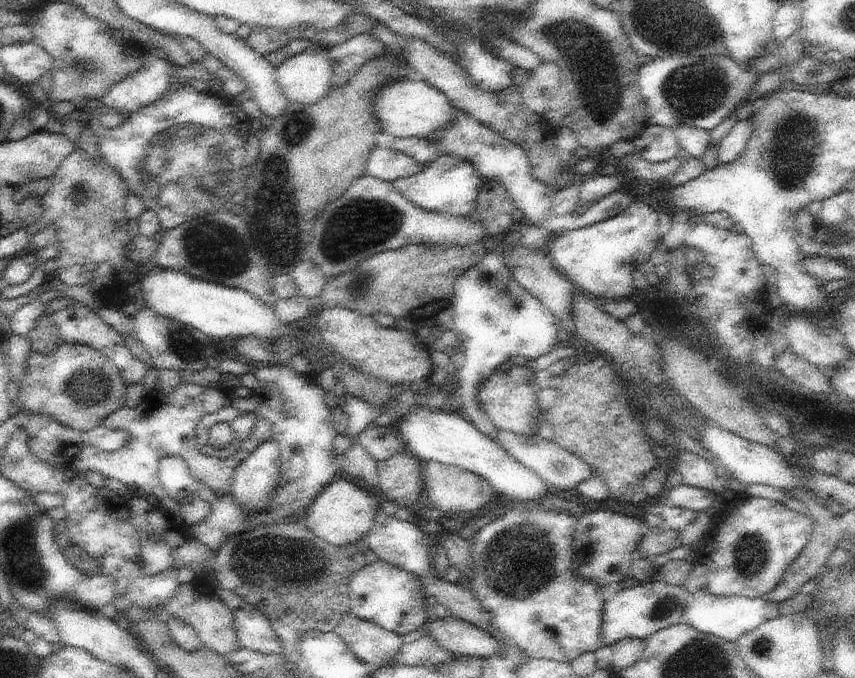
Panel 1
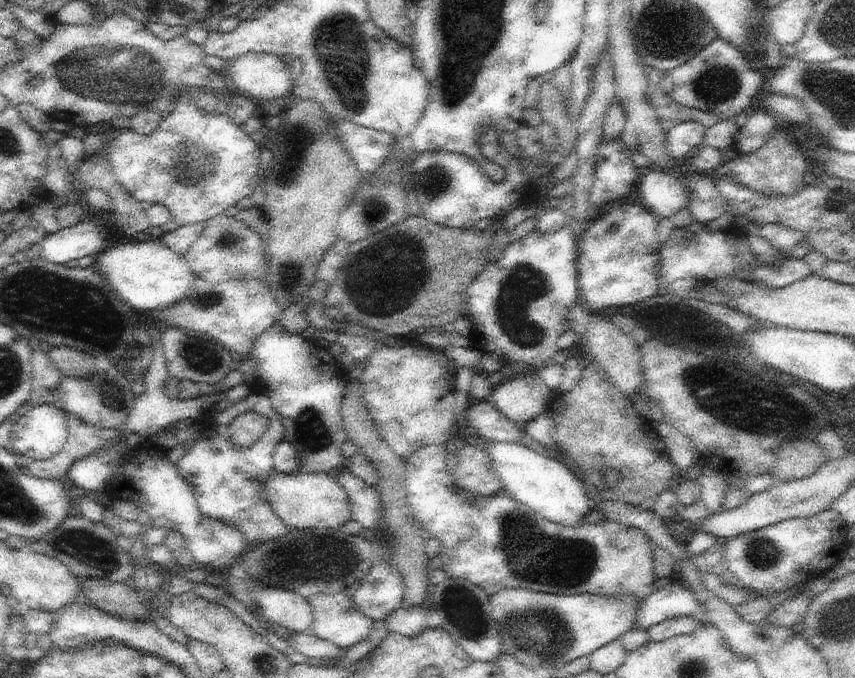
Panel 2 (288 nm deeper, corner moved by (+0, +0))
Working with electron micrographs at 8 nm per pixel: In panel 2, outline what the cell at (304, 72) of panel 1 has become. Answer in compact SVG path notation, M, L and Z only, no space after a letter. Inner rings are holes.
M243 54L227 62L227 80L233 82L237 96L255 100L285 98L291 94L293 82L291 68L275 54Z

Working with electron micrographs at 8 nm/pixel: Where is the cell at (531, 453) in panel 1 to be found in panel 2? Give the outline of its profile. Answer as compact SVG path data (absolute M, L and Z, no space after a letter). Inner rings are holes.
M489 398L477 400L467 406L463 420L467 420L467 426L475 428L479 436L491 440L491 442L507 442L517 444L517 440L525 434L517 422L509 420L505 414L501 414Z

